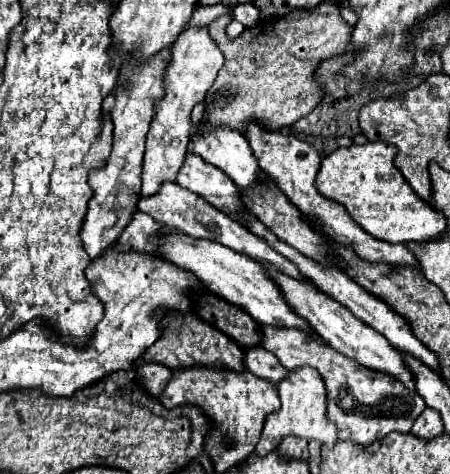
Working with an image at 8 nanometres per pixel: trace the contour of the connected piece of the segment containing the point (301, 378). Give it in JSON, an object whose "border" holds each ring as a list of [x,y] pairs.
{"border":[[[302,366],[300,370],[292,370],[286,376],[286,380],[280,382],[278,394],[282,400],[282,408],[278,412],[272,412],[266,418],[260,442],[256,444],[256,450],[254,450],[256,454],[266,456],[268,452],[276,450],[280,440],[286,436],[318,440],[322,446],[334,448],[334,444],[338,442],[338,432],[336,432],[336,426],[332,426],[332,422],[328,422],[328,418],[326,418],[326,386],[314,368]]]}

